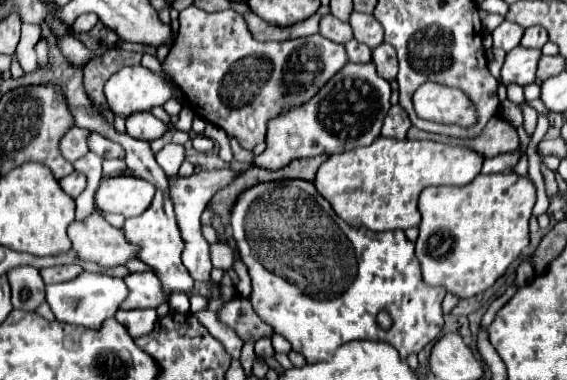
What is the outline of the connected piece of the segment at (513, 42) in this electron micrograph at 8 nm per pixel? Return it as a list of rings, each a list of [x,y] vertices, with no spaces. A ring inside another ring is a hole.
[[[503,21],[495,31],[493,31],[493,45],[505,51],[511,51],[513,47],[519,45],[521,37],[523,37],[523,27],[511,21]]]

